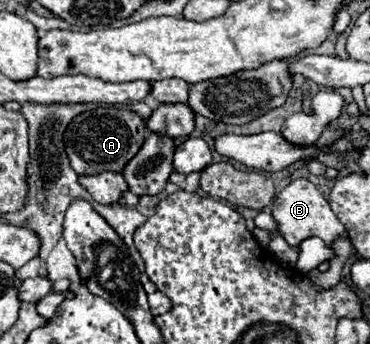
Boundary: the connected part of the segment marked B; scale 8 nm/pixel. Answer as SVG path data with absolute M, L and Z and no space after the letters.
M297 178L293 180L287 188L283 188L273 202L273 210L271 210L275 222L277 222L277 232L287 240L289 246L299 248L299 242L309 238L309 236L319 236L323 238L329 246L333 244L335 238L345 236L345 226L339 222L339 218L333 214L329 202L325 200L325 196L319 192L319 188L309 182L307 178Z

